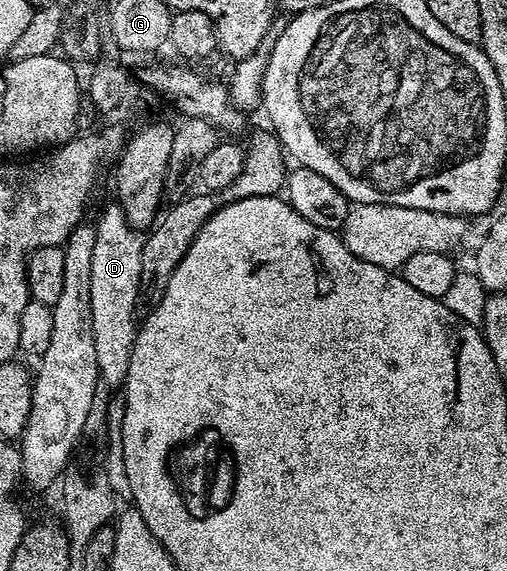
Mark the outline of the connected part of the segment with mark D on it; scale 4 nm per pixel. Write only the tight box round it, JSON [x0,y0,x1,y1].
[92,202,143,389]

